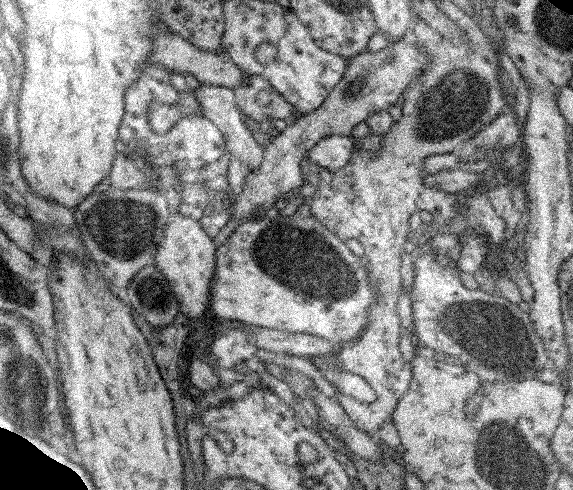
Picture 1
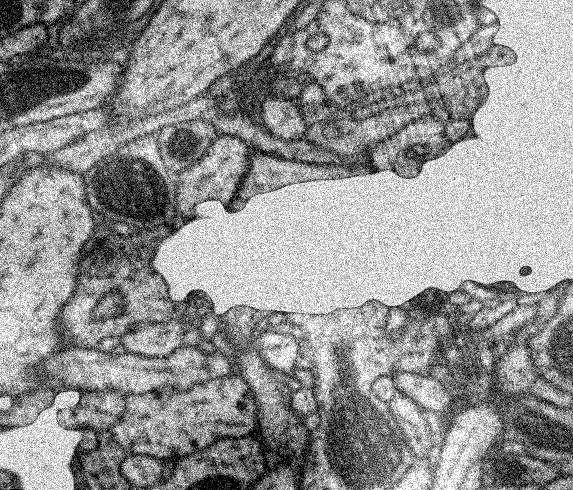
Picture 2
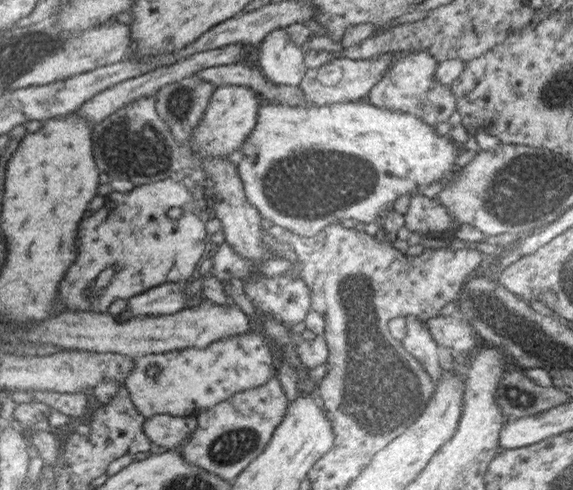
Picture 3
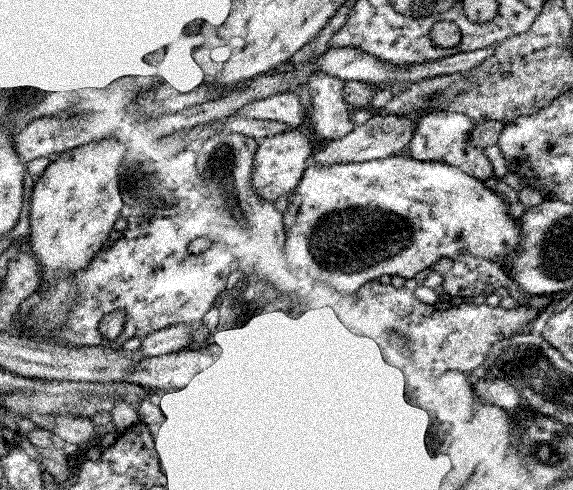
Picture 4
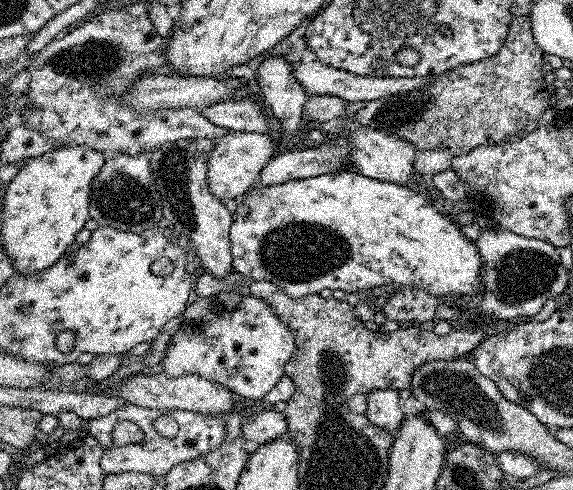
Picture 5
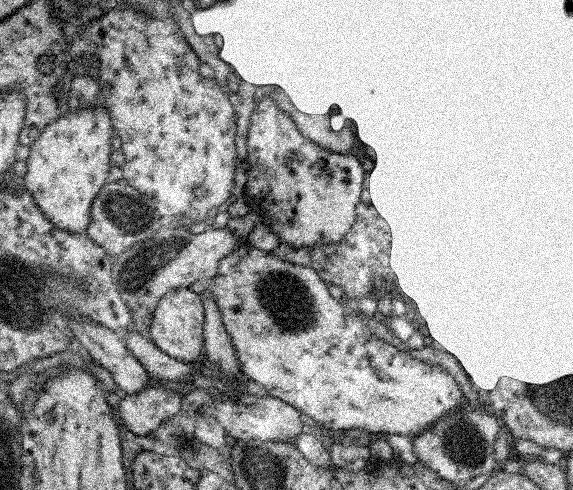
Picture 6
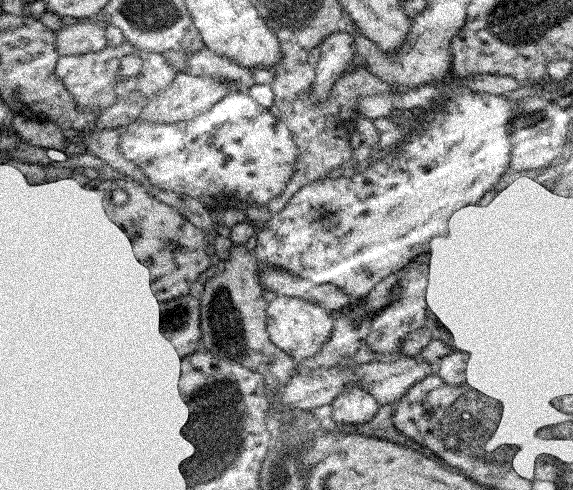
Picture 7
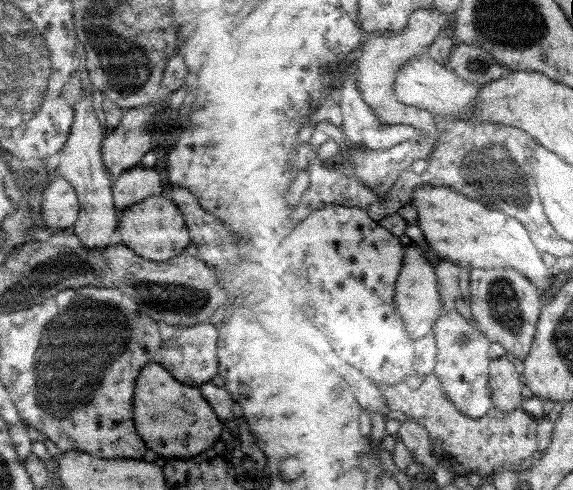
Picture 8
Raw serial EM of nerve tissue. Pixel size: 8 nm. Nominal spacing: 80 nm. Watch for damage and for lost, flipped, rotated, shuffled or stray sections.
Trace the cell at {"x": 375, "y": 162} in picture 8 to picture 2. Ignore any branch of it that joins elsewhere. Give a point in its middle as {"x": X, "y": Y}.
{"x": 410, "y": 416}

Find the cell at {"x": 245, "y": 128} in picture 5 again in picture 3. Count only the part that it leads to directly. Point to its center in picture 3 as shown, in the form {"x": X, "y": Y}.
{"x": 107, "y": 102}

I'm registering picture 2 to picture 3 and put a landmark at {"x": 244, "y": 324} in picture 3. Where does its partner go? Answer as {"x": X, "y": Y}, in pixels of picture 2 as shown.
{"x": 227, "y": 374}

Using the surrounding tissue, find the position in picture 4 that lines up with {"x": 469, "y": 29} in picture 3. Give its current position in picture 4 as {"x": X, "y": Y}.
{"x": 515, "y": 86}

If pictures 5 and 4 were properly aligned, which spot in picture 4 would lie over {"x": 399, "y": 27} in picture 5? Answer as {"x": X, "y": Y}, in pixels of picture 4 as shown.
{"x": 434, "y": 6}

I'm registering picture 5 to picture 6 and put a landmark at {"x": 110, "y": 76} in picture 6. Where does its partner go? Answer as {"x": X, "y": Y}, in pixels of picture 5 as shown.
{"x": 18, "y": 288}

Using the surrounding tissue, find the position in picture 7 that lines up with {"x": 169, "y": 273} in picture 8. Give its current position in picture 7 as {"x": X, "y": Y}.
{"x": 253, "y": 326}

